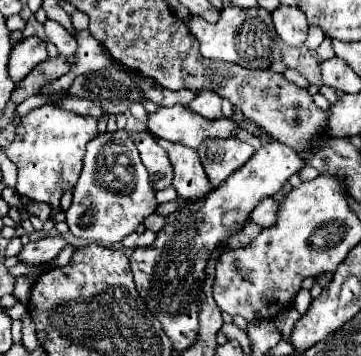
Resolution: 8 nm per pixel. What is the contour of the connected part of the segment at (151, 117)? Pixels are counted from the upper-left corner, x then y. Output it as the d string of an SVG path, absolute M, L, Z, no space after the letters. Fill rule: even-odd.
M185 105L173 107L159 107L155 113L147 115L147 129L159 137L173 143L181 143L185 147L197 149L203 139L207 137L235 137L239 129L231 119L221 117L217 121L203 119L201 115L193 113Z

